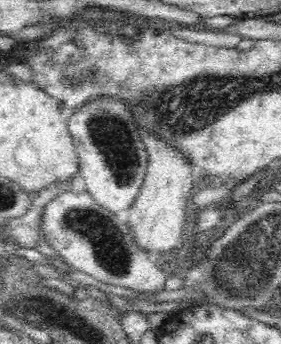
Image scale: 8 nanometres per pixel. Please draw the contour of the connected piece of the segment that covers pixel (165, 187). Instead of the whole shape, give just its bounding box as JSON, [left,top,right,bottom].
[127,129,195,259]

